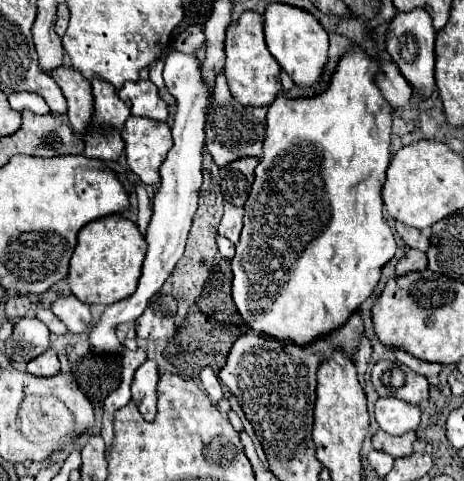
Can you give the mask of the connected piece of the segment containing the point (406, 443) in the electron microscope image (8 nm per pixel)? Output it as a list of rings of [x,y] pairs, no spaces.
[[[377,431],[371,439],[373,443],[373,449],[375,451],[383,451],[391,457],[405,457],[405,455],[411,455],[413,453],[413,441],[417,439],[417,433],[405,433],[405,435],[399,435],[399,437],[393,437],[393,435],[387,435],[385,431]]]

